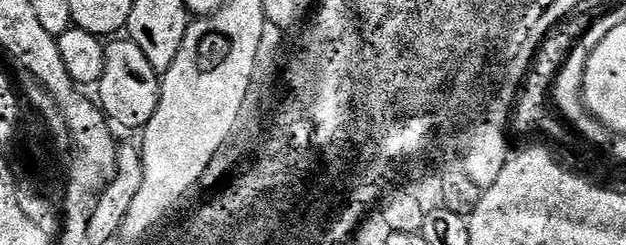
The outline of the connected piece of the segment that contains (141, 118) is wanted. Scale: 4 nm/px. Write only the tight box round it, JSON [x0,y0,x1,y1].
[98,39,162,131]

